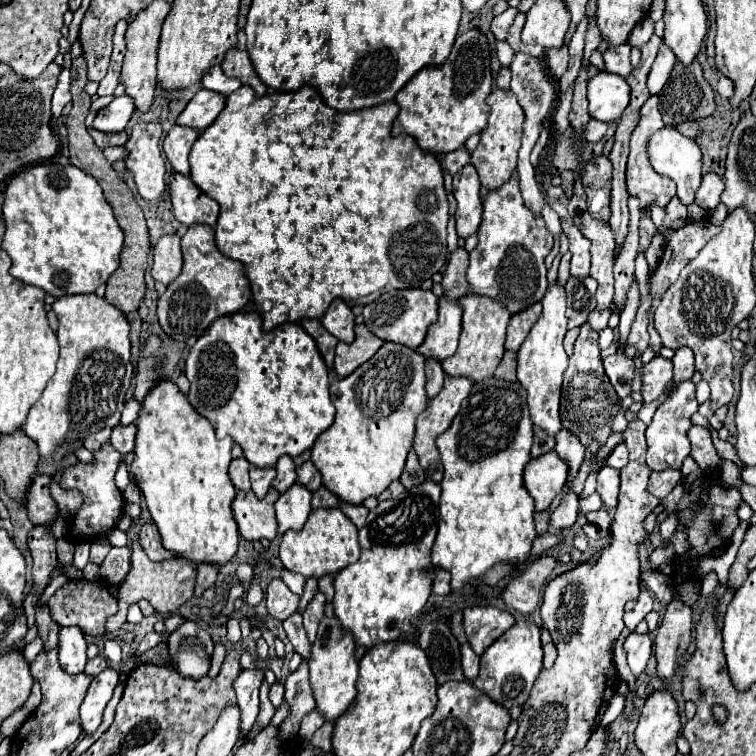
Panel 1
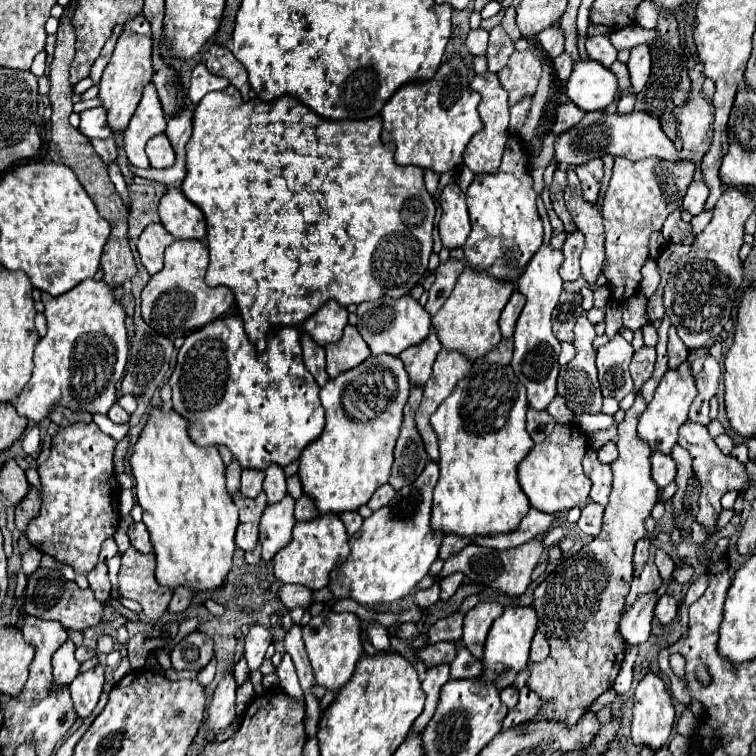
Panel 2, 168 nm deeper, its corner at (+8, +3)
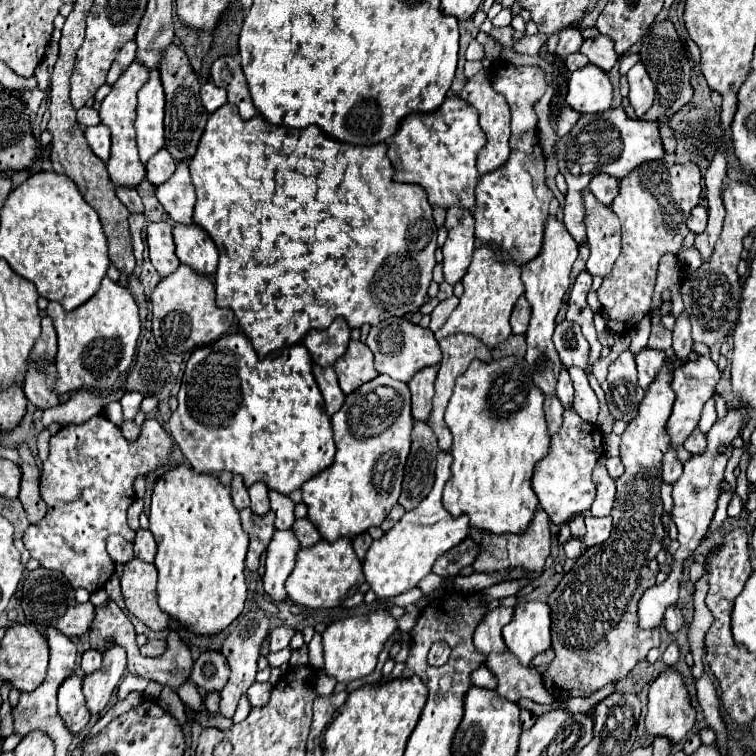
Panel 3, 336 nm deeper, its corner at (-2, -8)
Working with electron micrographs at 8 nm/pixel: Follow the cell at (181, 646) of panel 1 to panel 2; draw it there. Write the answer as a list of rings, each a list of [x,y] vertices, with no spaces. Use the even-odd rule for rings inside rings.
[[[203,632],[187,634],[171,650],[171,664],[175,670],[201,670],[213,658],[213,640]]]

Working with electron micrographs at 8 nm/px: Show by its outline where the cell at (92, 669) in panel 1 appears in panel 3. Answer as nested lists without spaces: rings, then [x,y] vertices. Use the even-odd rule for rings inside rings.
[[[89,649],[83,653],[83,659],[81,659],[81,669],[87,673],[91,671],[97,671],[101,667],[101,653],[95,651],[95,649]]]

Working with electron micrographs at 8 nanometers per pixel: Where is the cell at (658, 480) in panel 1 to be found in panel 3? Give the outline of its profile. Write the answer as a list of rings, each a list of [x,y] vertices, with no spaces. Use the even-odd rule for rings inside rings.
[[[669,447],[667,453],[663,455],[663,481],[673,485],[673,483],[679,479],[681,471],[683,471],[683,463],[677,459],[675,449]]]

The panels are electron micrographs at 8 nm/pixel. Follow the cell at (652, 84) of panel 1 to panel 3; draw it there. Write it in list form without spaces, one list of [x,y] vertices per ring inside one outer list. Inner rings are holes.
[[[635,65],[629,69],[627,73],[629,79],[629,103],[635,109],[635,115],[641,117],[649,111],[649,107],[653,105],[653,97],[655,97],[655,87],[645,71],[643,65]]]

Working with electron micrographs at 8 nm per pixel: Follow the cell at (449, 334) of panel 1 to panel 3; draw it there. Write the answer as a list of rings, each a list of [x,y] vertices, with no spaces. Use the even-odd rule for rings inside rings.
[[[437,365],[425,367],[409,381],[415,421],[427,421],[431,415],[431,399],[435,393],[435,375],[437,375]]]

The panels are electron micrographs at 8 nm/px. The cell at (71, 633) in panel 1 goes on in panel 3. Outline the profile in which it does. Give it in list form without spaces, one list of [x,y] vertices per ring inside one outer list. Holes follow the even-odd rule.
[[[71,675],[63,681],[63,687],[59,687],[59,715],[73,735],[79,735],[91,719],[81,693],[81,681],[81,677]]]

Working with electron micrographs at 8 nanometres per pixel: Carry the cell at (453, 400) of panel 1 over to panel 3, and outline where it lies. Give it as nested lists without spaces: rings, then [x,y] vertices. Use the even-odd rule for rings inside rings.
[[[447,335],[445,339],[439,341],[439,347],[443,351],[443,359],[441,359],[441,365],[439,365],[439,371],[437,371],[437,381],[435,381],[435,397],[433,397],[433,413],[427,421],[427,425],[433,429],[433,433],[437,435],[439,439],[439,447],[443,451],[449,451],[451,449],[451,431],[449,427],[445,425],[443,421],[443,415],[445,415],[445,407],[449,403],[449,397],[453,393],[453,385],[455,385],[455,379],[459,375],[463,375],[463,371],[469,367],[471,359],[481,359],[481,361],[491,361],[491,349],[487,345],[483,345],[481,339],[475,339],[473,335]]]

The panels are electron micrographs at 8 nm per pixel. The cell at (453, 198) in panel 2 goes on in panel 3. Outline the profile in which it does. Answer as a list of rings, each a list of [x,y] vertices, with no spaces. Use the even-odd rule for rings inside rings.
[[[451,207],[447,209],[447,241],[443,245],[443,277],[449,285],[455,285],[467,273],[471,255],[475,249],[473,235],[473,215],[467,209]]]

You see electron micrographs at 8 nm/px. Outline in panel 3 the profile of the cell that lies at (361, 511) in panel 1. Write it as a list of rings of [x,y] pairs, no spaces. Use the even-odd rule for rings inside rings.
[[[363,533],[363,535],[359,535],[359,537],[353,539],[353,549],[355,549],[355,555],[359,557],[359,561],[365,559],[365,553],[371,547],[371,543],[373,543],[373,539],[371,539],[369,533]]]

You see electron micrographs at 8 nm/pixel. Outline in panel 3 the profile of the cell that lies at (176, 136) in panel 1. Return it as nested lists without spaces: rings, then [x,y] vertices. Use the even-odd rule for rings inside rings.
[[[157,151],[149,161],[147,161],[147,181],[151,183],[151,185],[161,185],[161,183],[165,183],[167,181],[167,177],[171,177],[173,173],[175,173],[175,169],[177,169],[177,163],[175,163],[175,159],[169,155],[169,151]]]

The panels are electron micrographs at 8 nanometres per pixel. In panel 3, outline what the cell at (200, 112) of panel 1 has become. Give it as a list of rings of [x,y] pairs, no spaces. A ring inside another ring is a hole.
[[[179,163],[177,171],[157,187],[157,199],[173,223],[183,223],[183,225],[193,223],[195,189],[191,183],[187,163]]]

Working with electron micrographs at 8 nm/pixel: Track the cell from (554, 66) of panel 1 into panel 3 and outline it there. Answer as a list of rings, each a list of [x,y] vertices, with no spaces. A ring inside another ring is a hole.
[[[567,27],[567,29],[561,29],[559,31],[559,45],[557,45],[557,55],[561,59],[565,59],[567,55],[579,51],[583,43],[583,37],[581,37],[581,31],[577,27]]]

